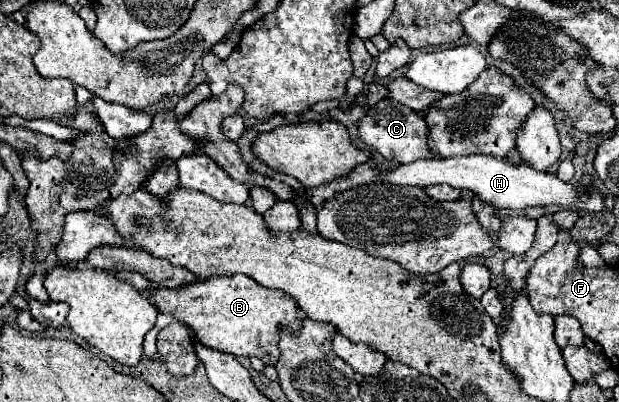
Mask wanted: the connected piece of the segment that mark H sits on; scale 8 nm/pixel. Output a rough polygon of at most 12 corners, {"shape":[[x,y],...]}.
{"shape":[[494,156],[416,160],[384,182],[472,190],[496,208],[570,206],[576,186]]}

